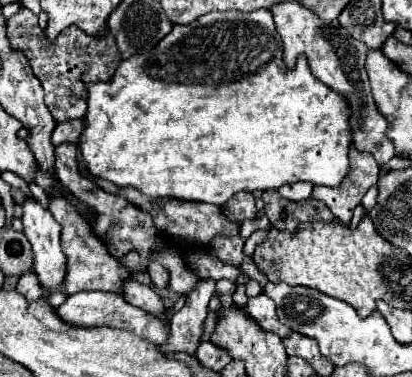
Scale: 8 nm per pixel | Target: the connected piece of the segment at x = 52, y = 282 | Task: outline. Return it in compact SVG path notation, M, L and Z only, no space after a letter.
M25 197L23 203L19 203L23 215L21 215L21 221L23 221L23 233L27 235L31 247L33 247L33 253L35 253L35 273L41 281L41 285L45 289L49 289L49 299L47 301L53 305L53 307L59 307L63 301L65 301L65 295L59 293L59 285L65 277L65 255L61 251L61 245L59 245L59 233L61 233L61 225L53 219L53 215L41 207L41 203L33 197Z

